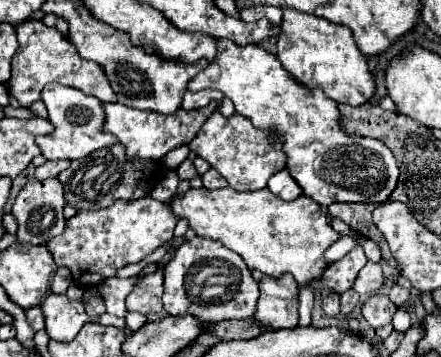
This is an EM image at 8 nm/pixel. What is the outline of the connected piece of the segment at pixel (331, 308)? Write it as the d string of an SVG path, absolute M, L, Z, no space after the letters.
M334 292L330 296L326 296L322 302L322 310L326 316L338 316L340 314L340 296Z

